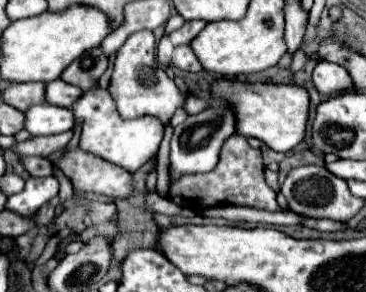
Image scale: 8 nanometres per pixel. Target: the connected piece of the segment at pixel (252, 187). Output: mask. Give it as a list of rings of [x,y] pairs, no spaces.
[[[234,135],[224,143],[224,151],[220,155],[220,163],[216,171],[204,173],[204,175],[184,175],[184,179],[178,179],[170,187],[170,201],[174,201],[180,207],[196,207],[202,201],[210,201],[210,205],[246,205],[256,209],[268,209],[268,211],[282,211],[276,203],[276,193],[266,185],[264,181],[264,167],[262,167],[262,153],[260,149],[254,149],[248,145],[246,137]]]

